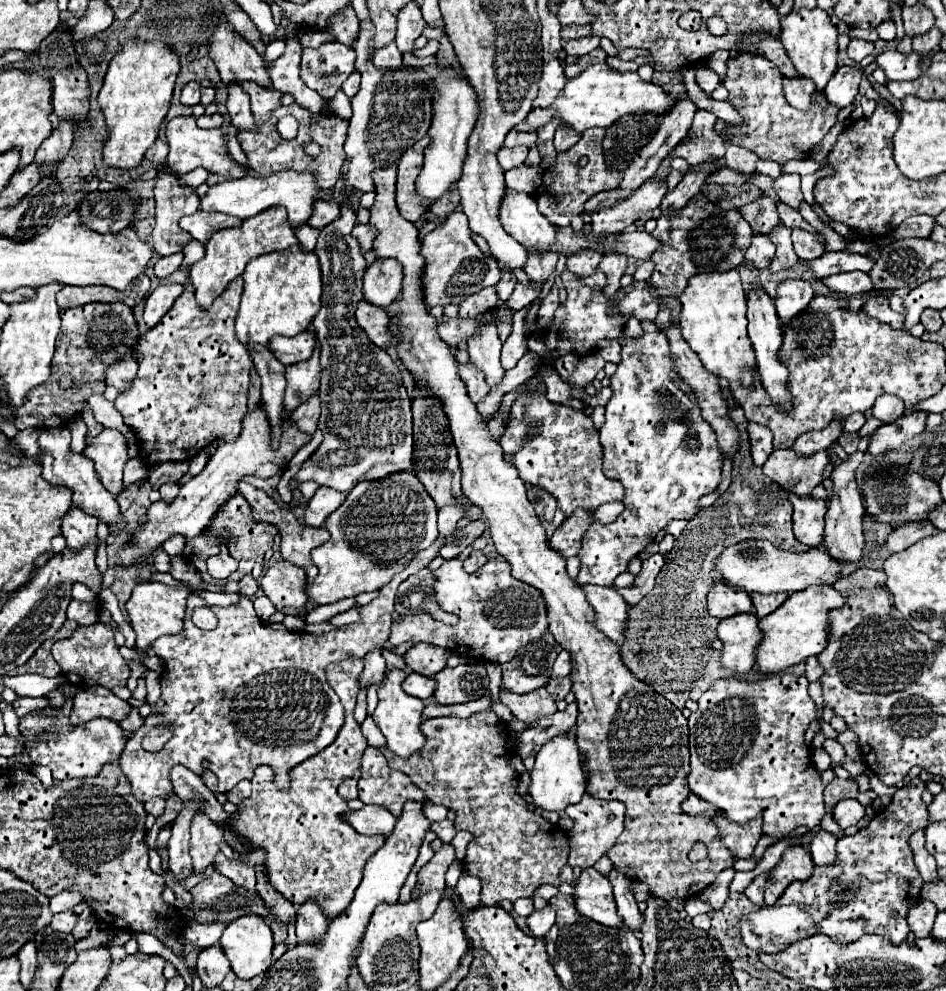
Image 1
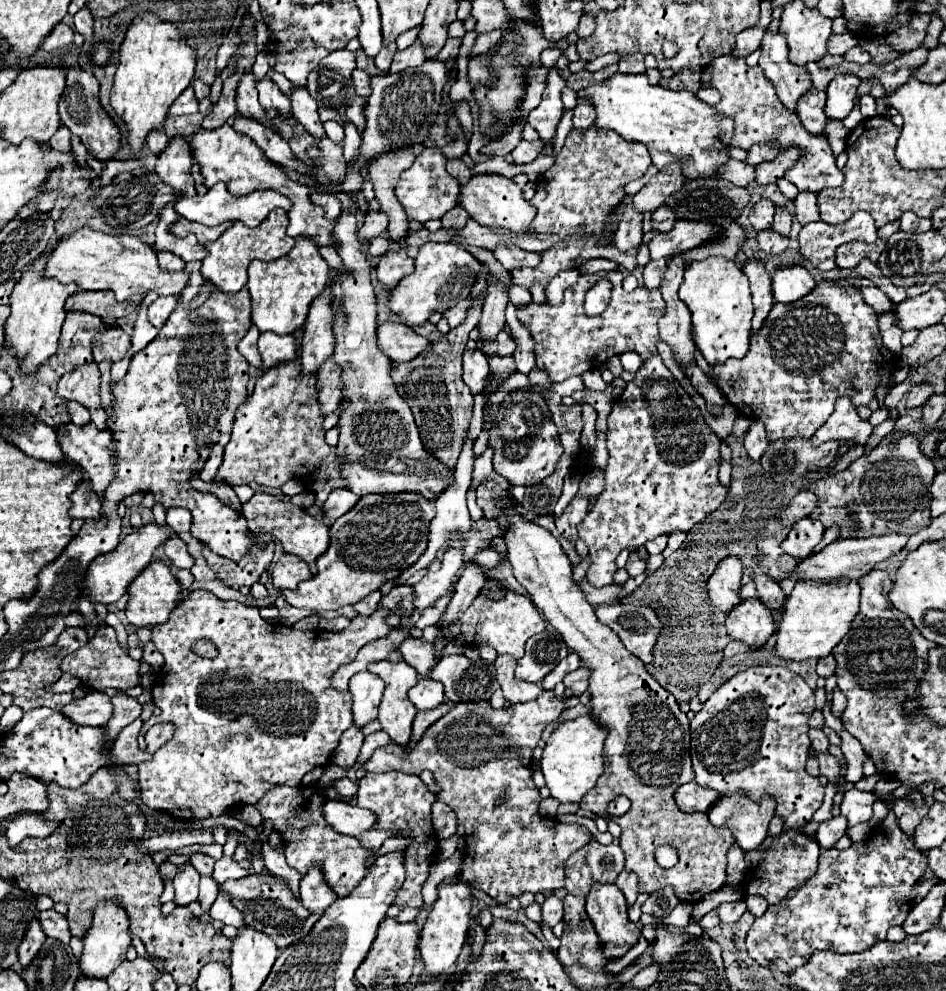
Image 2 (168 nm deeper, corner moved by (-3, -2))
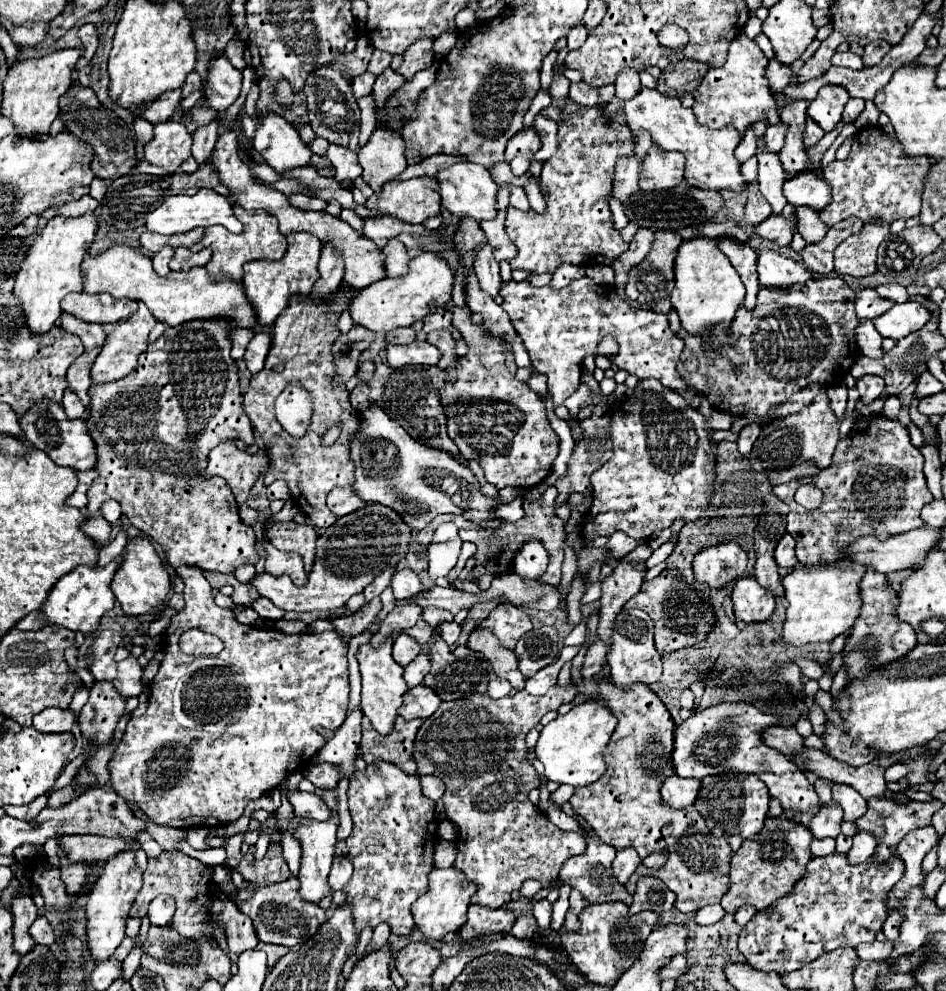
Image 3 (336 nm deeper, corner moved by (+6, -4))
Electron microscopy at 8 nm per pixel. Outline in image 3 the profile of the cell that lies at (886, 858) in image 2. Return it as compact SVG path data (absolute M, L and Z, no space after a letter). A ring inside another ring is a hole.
M837 852L813 858L793 892L779 898L767 910L757 912L747 922L739 934L739 952L757 970L785 974L803 968L839 946L855 948L861 942L875 942L877 932L887 920L887 894L901 876L903 862L897 858L885 864L867 860L859 866L851 866L847 856Z

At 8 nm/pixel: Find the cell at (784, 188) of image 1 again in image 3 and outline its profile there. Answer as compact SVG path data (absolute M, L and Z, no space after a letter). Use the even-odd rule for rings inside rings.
M797 208L797 218L799 218L797 230L807 240L807 244L815 244L815 242L821 242L825 238L829 226L819 220L819 214L815 210Z

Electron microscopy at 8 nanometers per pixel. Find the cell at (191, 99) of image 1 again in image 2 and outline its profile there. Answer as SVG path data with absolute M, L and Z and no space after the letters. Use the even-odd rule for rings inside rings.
M188 86L172 104L170 116L182 116L182 114L196 114L198 112L198 100L194 96L192 86Z

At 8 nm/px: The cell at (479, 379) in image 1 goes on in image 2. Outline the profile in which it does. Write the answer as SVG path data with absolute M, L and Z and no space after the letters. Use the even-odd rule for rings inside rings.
M480 350L464 352L464 382L472 394L484 392L488 384L488 356Z

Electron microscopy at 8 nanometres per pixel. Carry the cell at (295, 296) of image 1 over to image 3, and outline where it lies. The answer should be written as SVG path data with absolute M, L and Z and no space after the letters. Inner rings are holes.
M291 232L287 236L287 242L289 242L289 248L281 260L275 260L275 262L273 260L253 260L253 262L245 264L243 286L247 290L249 302L255 306L257 320L263 326L263 330L271 328L271 324L281 314L281 310L285 310L285 306L289 304L289 298L293 294L307 296L319 278L319 270L317 270L317 262L319 262L319 254L321 254L319 238L315 238L313 234L307 234L307 232Z

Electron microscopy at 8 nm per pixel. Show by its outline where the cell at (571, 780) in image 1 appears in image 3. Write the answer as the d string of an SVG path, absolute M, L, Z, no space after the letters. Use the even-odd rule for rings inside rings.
M599 700L583 702L573 706L565 716L555 718L547 726L543 726L535 754L545 766L547 780L571 786L587 786L605 774L605 746L617 726L617 718L611 714L607 704Z

